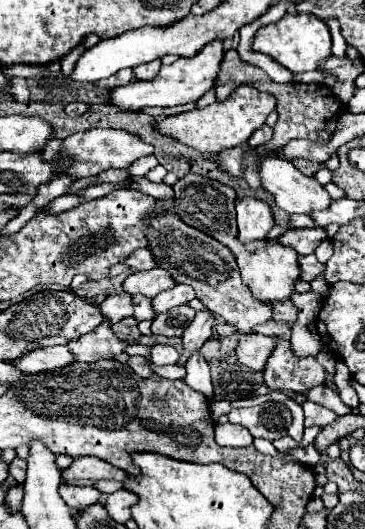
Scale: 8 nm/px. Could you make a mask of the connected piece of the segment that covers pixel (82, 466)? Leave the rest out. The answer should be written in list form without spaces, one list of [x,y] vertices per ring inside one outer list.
[[[76,458],[70,468],[62,470],[64,480],[124,480],[128,478],[126,472],[122,472],[116,466],[110,466],[108,462],[102,462],[100,458]]]

